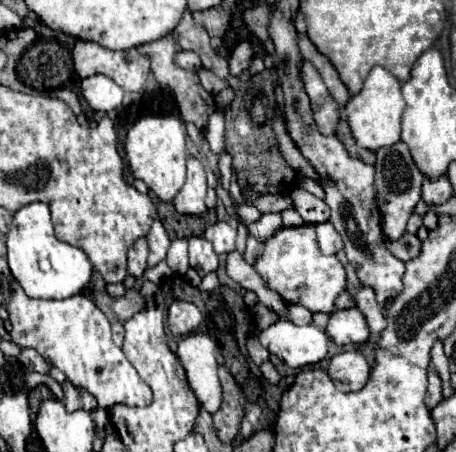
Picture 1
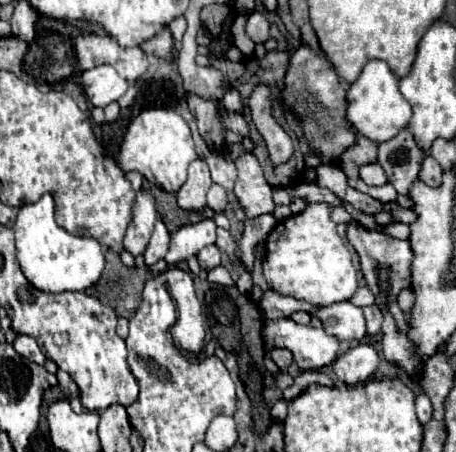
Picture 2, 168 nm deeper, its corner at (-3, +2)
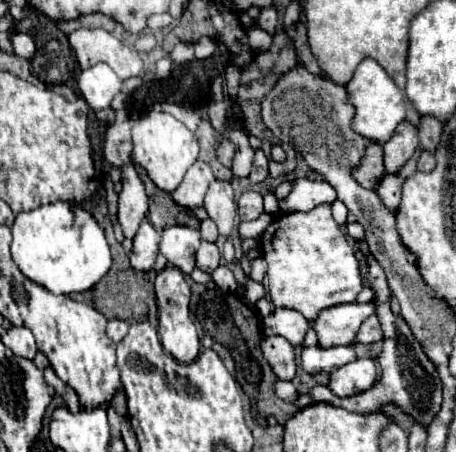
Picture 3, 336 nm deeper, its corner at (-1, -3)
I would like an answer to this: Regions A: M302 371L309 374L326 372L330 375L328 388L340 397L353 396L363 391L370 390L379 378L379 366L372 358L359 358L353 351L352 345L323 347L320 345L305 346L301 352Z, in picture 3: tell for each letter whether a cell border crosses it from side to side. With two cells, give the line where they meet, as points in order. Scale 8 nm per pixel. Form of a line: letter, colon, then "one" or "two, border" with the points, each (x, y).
A: two, border (357, 357), (340, 365), (330, 375)

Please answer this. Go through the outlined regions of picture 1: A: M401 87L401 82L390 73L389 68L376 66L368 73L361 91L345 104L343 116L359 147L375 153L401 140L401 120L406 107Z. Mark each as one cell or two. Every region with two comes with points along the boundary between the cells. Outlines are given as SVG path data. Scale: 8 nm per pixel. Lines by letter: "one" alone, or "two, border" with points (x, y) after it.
A: one

